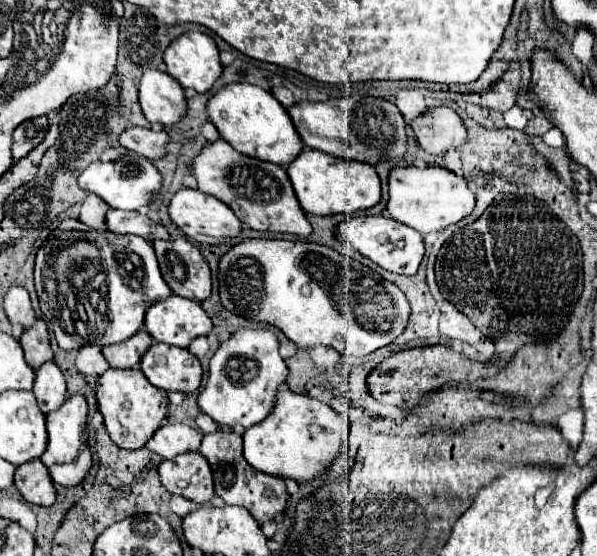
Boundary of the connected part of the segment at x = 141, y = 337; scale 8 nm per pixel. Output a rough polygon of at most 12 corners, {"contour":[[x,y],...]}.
{"contour":[[140,329],[128,341],[102,347],[110,367],[132,369],[152,337]]}

